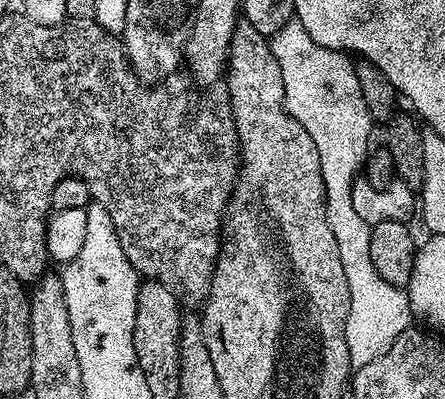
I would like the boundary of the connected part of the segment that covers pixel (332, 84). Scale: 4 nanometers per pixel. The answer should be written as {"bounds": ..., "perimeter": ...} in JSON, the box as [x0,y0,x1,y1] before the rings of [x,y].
{"bounds":[270,19,414,370],"perimeter":[[[295,19],[272,36],[270,44],[282,71],[284,106],[306,129],[310,139],[314,139],[314,147],[318,147],[322,183],[326,187],[326,219],[330,219],[330,231],[334,231],[334,243],[338,243],[346,287],[350,287],[346,347],[350,347],[352,368],[357,370],[390,351],[394,339],[405,333],[414,321],[407,292],[386,283],[386,279],[374,271],[374,263],[370,263],[372,226],[354,211],[352,185],[369,152],[368,136],[374,122],[362,97],[354,64],[343,52],[314,43],[314,39],[306,35],[306,27]]]}

